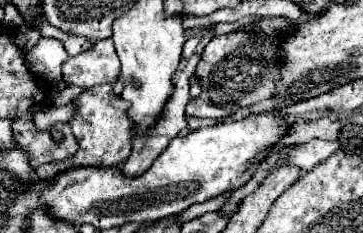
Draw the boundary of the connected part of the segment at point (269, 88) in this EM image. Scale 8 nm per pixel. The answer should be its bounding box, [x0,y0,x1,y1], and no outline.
[186,16,296,118]

